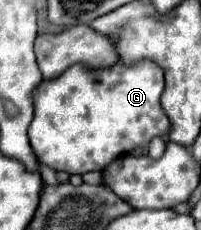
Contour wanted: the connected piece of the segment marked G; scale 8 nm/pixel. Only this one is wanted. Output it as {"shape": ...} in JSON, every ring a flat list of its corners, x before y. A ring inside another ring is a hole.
{"shape":[[139,61,139,65,119,65,115,63,113,67,107,69,87,69,87,65,73,65,71,69,67,69,65,73,61,73,59,77,51,79,51,81,41,81,35,87,35,93,31,93,31,101,33,101,33,121,29,125,29,143,37,155,37,159,45,165,49,165,55,171,67,171,67,173,89,173,89,171,101,171,105,169,111,161,115,161,117,157,129,155,137,149,147,149,153,137,161,137,167,135,171,129,171,123,167,121,167,115,163,113,161,105,159,105,159,97,163,93,163,69,159,69,159,65,151,65,151,61]]}

